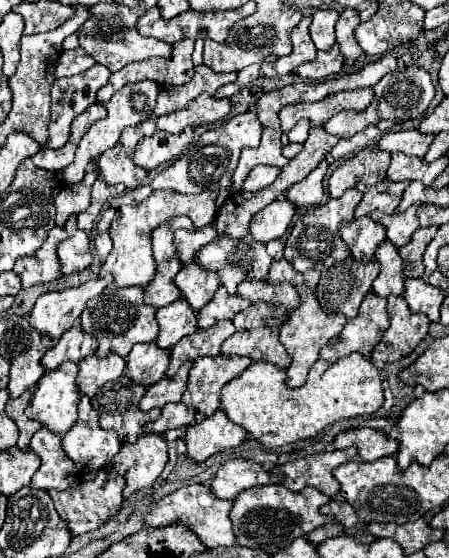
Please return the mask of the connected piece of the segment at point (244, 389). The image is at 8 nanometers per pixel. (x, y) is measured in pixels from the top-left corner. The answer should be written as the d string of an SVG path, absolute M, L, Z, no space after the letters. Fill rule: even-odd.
M360 352L326 364L322 358L312 366L308 380L302 388L290 388L286 384L286 370L266 360L252 362L250 368L234 378L220 394L220 408L228 418L246 428L266 448L280 448L304 438L312 438L326 426L332 426L344 418L356 418L374 414L384 402L382 376L370 358Z

